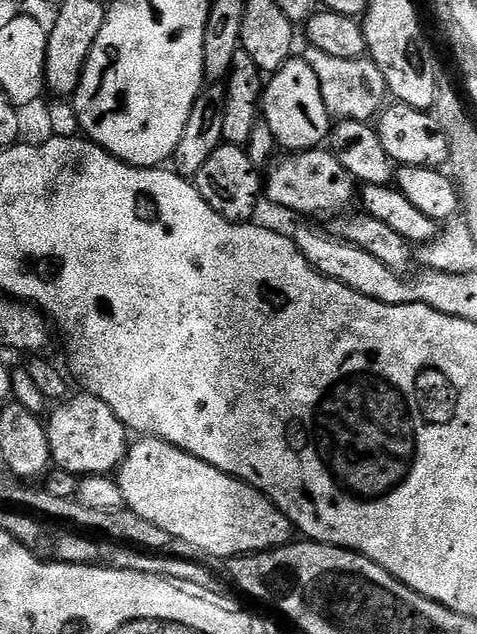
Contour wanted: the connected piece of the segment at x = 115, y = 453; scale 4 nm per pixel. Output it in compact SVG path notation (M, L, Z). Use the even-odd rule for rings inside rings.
M86 393L75 397L60 402L54 408L56 411L46 416L47 447L51 450L52 464L60 471L80 477L118 472L129 446L127 426L117 418L113 409L105 405L105 401Z

